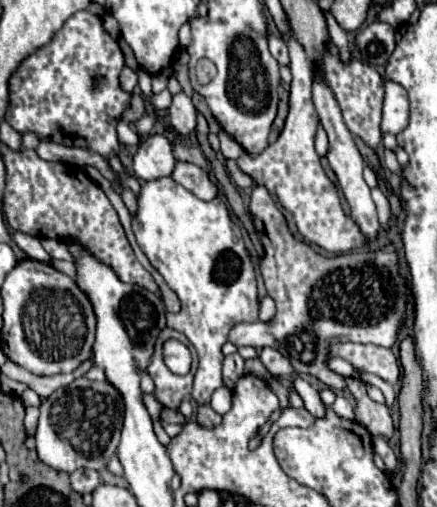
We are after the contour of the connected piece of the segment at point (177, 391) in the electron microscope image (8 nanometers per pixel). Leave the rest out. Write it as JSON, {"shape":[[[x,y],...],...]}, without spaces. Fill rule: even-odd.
{"shape":[[[164,329],[160,335],[158,335],[158,341],[156,341],[156,347],[154,347],[154,357],[152,357],[152,363],[148,367],[148,375],[154,379],[154,385],[156,385],[156,393],[154,397],[168,409],[178,409],[180,401],[190,401],[190,391],[192,391],[192,381],[194,381],[194,373],[196,373],[196,367],[198,367],[198,361],[196,361],[196,351],[192,347],[192,343],[178,331],[174,329]],[[168,339],[178,339],[180,343],[184,343],[190,351],[192,351],[192,369],[188,375],[180,377],[180,375],[174,375],[170,373],[170,369],[164,365],[164,355],[162,355],[162,345],[164,341]]]}

